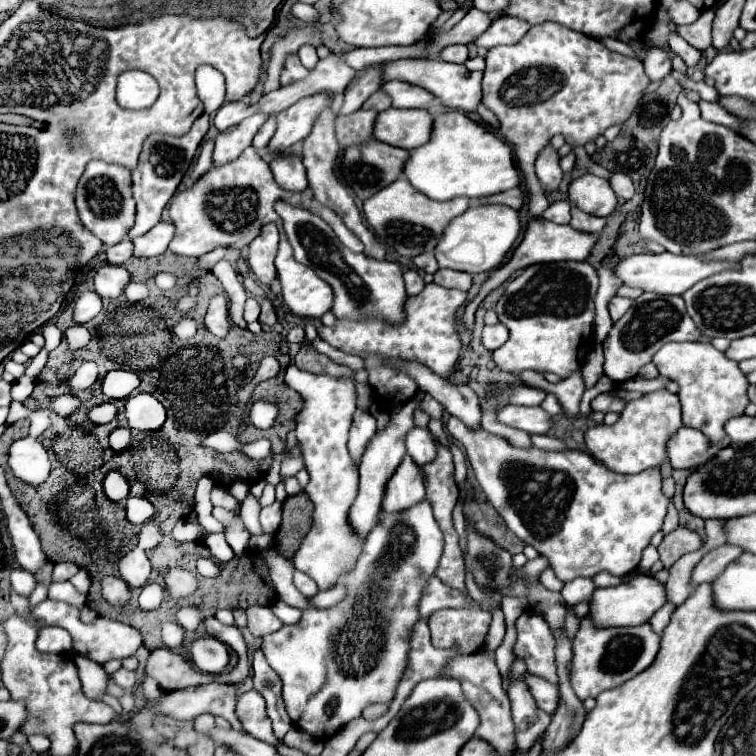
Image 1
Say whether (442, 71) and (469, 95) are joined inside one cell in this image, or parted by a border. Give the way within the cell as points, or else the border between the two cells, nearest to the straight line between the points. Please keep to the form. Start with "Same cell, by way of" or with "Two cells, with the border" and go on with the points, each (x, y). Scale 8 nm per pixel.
Same cell, by way of (455, 81)

